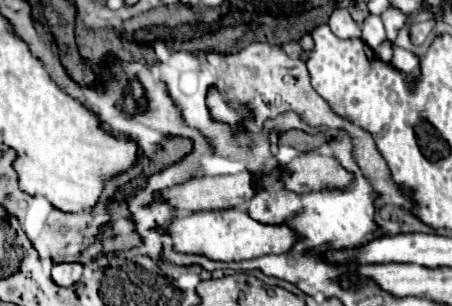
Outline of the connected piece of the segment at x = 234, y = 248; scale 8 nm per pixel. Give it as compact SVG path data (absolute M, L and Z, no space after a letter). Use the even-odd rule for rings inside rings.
M222 209L204 213L182 213L170 225L168 233L174 239L174 249L180 253L202 253L216 261L242 261L262 255L288 253L296 243L296 233L288 225L260 225L252 221L244 209Z

